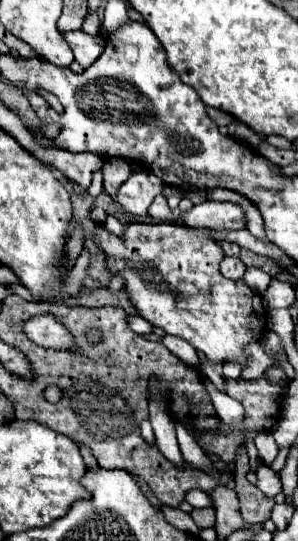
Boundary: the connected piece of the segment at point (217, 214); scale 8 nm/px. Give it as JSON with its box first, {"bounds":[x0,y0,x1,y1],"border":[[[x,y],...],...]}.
{"bounds":[178,200,246,230],"border":[[[206,200],[202,204],[196,204],[192,210],[182,212],[178,220],[190,228],[210,228],[210,230],[242,230],[242,228],[246,228],[242,210],[230,202]]]}

